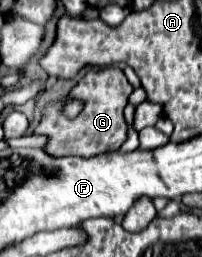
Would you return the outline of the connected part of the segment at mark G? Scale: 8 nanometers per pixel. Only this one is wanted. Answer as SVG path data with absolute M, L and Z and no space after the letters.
M100 68L90 70L70 92L72 98L84 102L84 110L76 118L66 118L60 114L60 102L48 106L40 126L34 128L36 134L46 134L50 138L46 152L52 156L96 156L102 152L112 152L122 146L126 140L126 122L124 106L132 94L132 86L120 68Z

